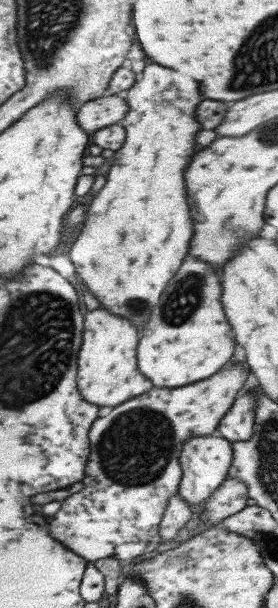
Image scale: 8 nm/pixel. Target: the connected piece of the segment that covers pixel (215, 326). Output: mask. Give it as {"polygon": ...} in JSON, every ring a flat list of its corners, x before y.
{"polygon":[[187,259,177,269,163,297,153,307,147,327,139,329,137,371,147,377,153,387,181,389,207,381,217,375,233,355,231,325,221,307,221,283,213,267,195,259]]}

